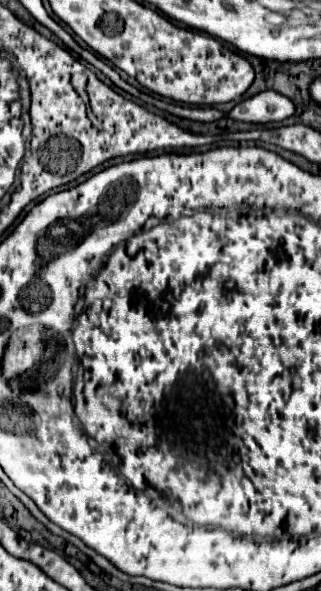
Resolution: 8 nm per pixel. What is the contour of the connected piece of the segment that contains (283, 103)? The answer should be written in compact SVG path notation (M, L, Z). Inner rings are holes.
M266 90L260 92L244 102L240 102L238 106L234 106L230 110L230 116L234 120L244 120L244 122L258 122L258 124L266 124L266 122L282 122L286 118L290 118L294 114L294 104L290 98L274 92L274 90Z

